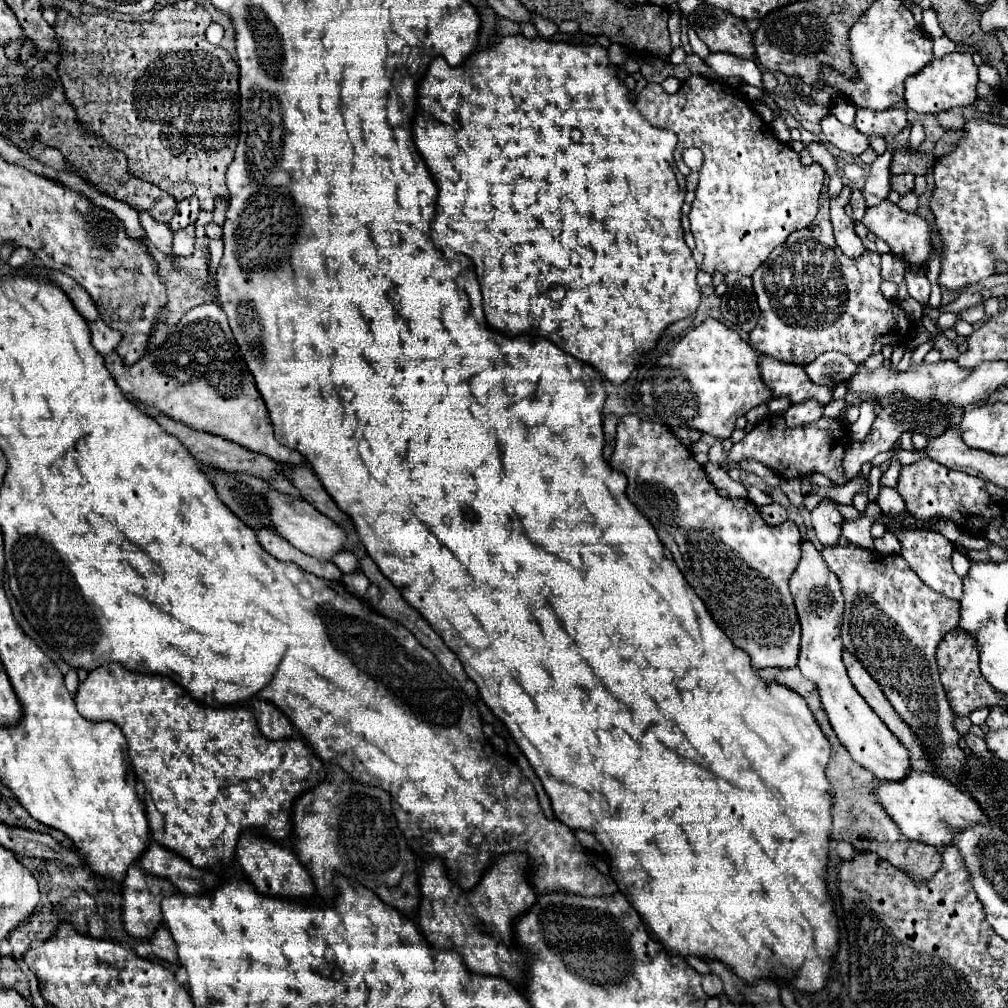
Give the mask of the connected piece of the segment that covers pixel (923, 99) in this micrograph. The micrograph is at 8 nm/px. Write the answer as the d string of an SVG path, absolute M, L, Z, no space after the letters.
M951 53L943 59L933 59L923 71L911 75L905 81L905 103L915 113L937 115L939 111L949 111L955 107L969 107L977 99L977 65L969 53Z

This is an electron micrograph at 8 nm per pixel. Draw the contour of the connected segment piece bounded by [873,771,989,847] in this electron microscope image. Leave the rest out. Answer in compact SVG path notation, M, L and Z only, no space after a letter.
M911 771L907 775L907 779L899 781L899 783L881 781L873 793L877 795L877 801L883 805L887 815L899 825L901 833L907 839L921 841L925 845L933 845L933 847L945 845L947 847L953 843L955 833L961 833L967 827L989 823L989 819L983 815L983 811L973 801L973 797L959 791L953 783L949 783L947 779L937 777L937 775Z

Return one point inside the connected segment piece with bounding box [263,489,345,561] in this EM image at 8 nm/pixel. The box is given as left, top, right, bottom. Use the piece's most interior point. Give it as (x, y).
(297, 521)

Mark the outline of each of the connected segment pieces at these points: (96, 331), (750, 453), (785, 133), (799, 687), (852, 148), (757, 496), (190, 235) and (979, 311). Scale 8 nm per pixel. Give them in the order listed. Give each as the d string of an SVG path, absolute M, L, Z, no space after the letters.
M97 317L95 321L89 321L87 325L89 325L89 331L91 331L91 335L93 335L93 347L95 347L101 355L113 353L115 347L119 345L119 341L121 341L119 331L113 331L111 327L107 327L101 317Z
M769 415L769 417L761 419L751 429L751 433L747 433L739 443L733 445L733 449L729 451L729 459L731 461L741 461L743 457L761 459L763 465L767 465L777 475L783 473L785 479L795 479L797 475L805 477L805 475L811 475L811 473L821 473L821 475L829 477L835 485L843 485L843 483L839 483L839 479L843 479L843 451L845 451L843 449L843 433L847 433L847 425L841 423L839 419L825 419L825 417L821 417L819 421L807 423L803 427L787 427L783 423L781 415Z
M775 115L775 121L771 123L773 127L773 133L777 135L777 139L781 139L783 143L789 143L791 137L789 137L789 127L785 125L785 119L781 115Z
M773 667L773 669L763 669L759 671L759 675L767 681L779 681L779 683L785 683L789 689L797 691L799 695L805 695L805 693L811 693L813 691L813 683L807 681L799 667L791 667L791 669L781 669L781 667Z
M829 115L821 121L821 131L831 145L835 145L839 151L845 151L853 157L859 157L863 151L869 149L867 135L859 133L855 127L847 127L847 125L839 123L833 115Z
M747 487L747 491L749 491L749 499L751 499L757 507L759 507L759 505L769 505L769 503L773 503L771 495L767 495L767 493L759 491L757 487Z
M195 225L177 231L173 239L173 253L177 257L189 257L195 251Z
M977 303L977 305L961 311L959 319L967 321L967 323L979 323L983 319L983 315L985 315L985 307L983 307L983 303Z

